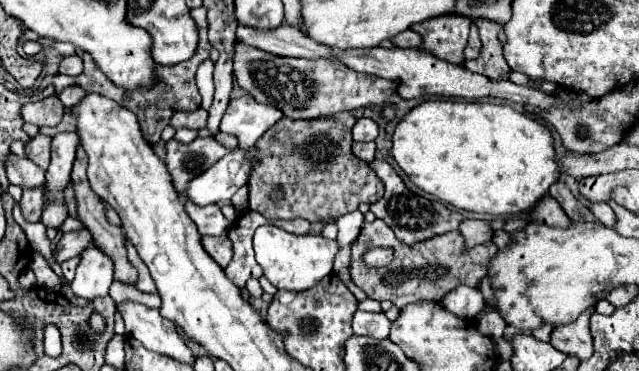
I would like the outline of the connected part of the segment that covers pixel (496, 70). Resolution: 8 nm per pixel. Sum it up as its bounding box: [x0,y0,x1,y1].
[464,18,510,80]

